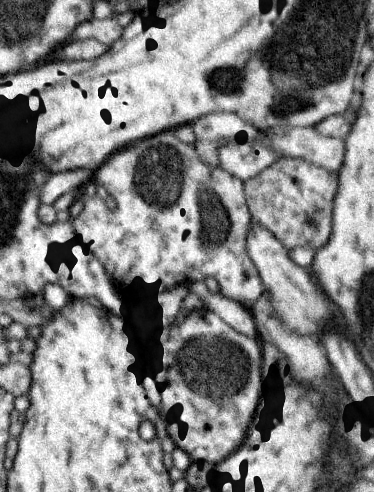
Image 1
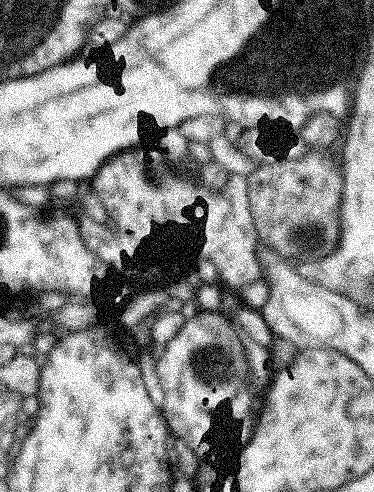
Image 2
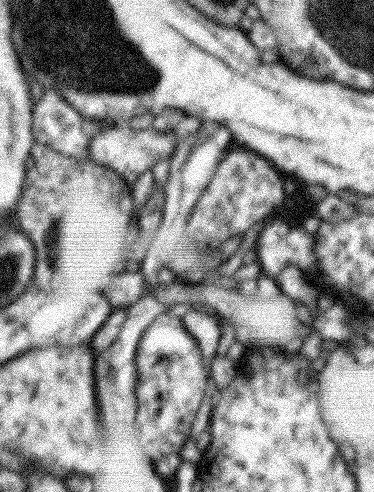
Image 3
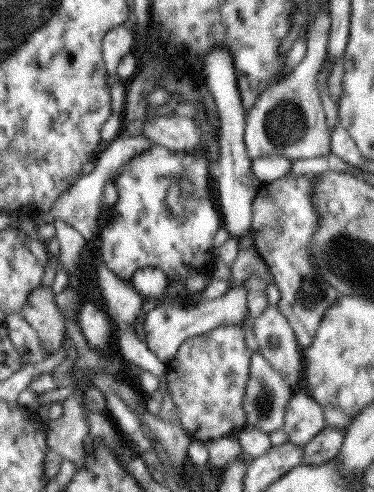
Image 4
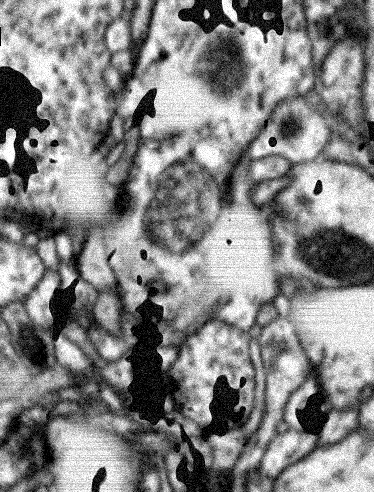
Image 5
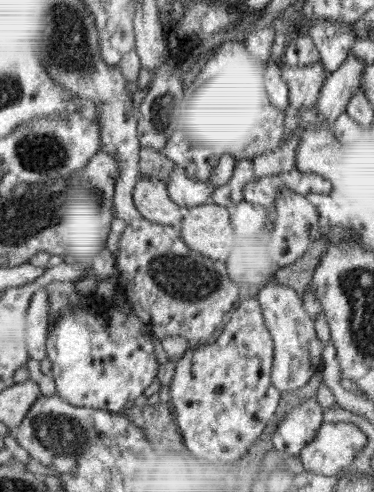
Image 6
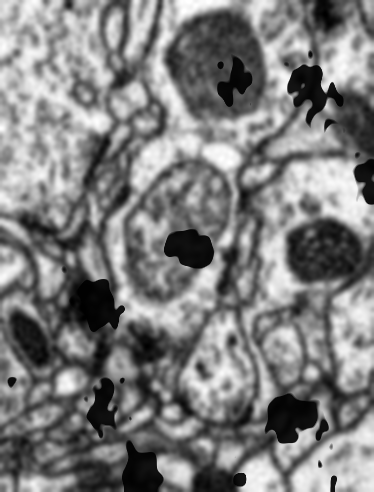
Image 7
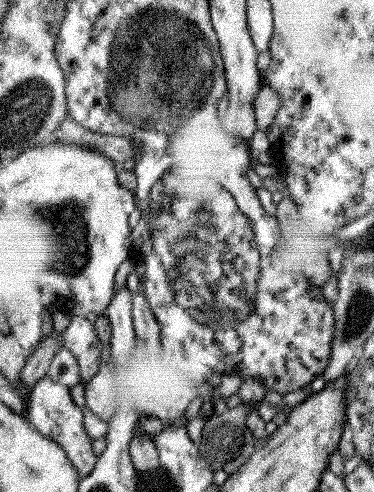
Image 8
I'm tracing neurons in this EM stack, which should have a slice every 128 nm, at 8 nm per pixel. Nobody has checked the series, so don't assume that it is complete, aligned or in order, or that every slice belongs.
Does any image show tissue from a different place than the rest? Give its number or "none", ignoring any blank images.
6

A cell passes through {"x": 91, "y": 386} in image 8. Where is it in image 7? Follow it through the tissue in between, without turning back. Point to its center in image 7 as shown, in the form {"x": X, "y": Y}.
{"x": 316, "y": 218}

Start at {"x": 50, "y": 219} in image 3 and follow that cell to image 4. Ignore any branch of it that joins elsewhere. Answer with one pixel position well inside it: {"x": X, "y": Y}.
{"x": 283, "y": 218}

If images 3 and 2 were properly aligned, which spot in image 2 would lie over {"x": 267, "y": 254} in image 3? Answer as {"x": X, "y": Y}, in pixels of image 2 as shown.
{"x": 106, "y": 254}

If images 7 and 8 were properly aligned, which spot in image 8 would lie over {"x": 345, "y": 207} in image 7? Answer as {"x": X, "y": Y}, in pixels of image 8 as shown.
{"x": 28, "y": 207}

